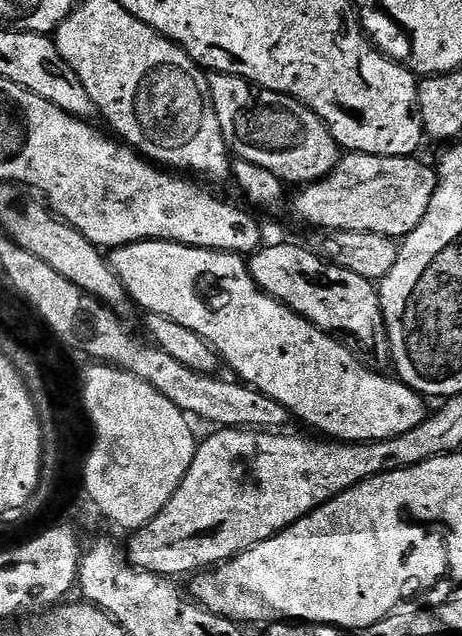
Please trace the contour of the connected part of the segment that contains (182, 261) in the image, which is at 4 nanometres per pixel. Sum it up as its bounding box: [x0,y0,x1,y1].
[108,242,428,442]

